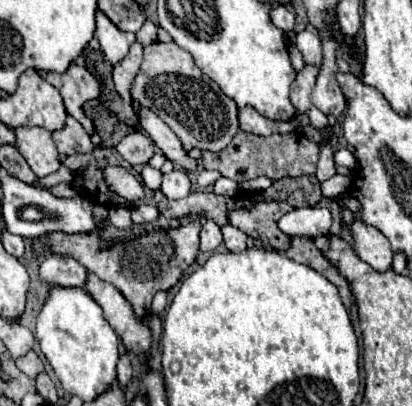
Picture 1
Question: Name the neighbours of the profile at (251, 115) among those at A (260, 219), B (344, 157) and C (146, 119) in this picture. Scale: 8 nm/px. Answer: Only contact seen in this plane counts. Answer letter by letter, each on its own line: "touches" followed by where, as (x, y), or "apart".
A: apart
B: apart
C: apart

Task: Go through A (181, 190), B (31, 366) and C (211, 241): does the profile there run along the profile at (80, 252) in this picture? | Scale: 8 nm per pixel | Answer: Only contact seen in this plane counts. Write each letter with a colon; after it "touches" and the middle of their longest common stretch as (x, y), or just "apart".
A: apart
B: apart
C: touches (198, 237)

